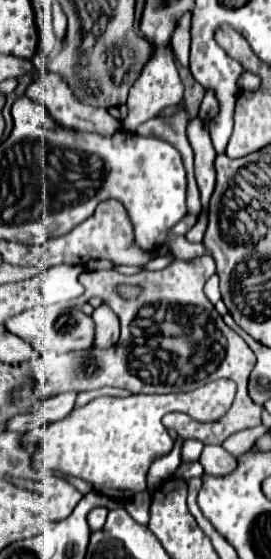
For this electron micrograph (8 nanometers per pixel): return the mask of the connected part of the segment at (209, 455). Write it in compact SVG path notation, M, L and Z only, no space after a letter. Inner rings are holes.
M205 446L199 462L205 468L205 472L213 474L213 476L225 476L225 474L233 472L237 466L237 458L231 456L221 446Z

